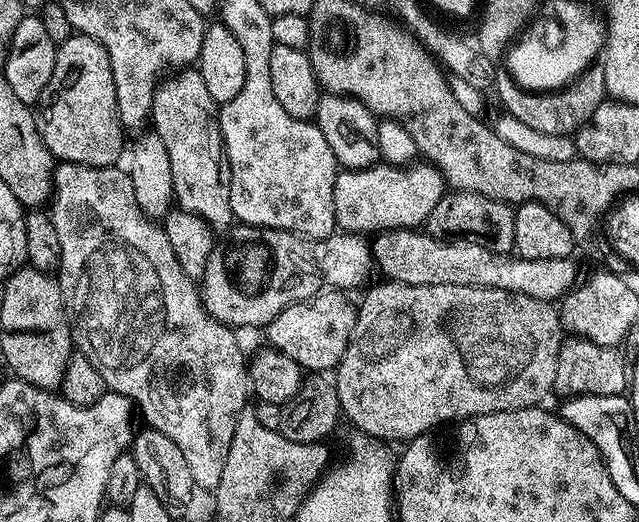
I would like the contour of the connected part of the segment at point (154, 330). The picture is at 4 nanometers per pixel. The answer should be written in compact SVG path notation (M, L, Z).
M69 161L57 164L52 171L52 193L50 196L50 216L55 234L58 235L60 260L58 280L64 296L64 311L68 314L68 324L72 326L72 340L75 348L98 367L98 375L102 375L105 386L111 392L120 393L128 398L133 406L145 417L147 424L153 429L162 431L166 439L174 439L174 443L182 451L186 463L190 466L190 475L194 475L197 490L215 491L222 479L222 467L226 467L226 455L230 451L230 439L234 439L234 423L238 423L238 415L249 404L250 382L249 366L246 364L246 353L240 350L236 342L237 330L231 325L223 325L206 311L204 299L197 282L191 281L182 267L178 267L178 258L174 255L174 247L170 247L170 239L163 228L145 217L138 207L138 199L134 199L134 183L127 172L120 167L107 165L75 165Z

